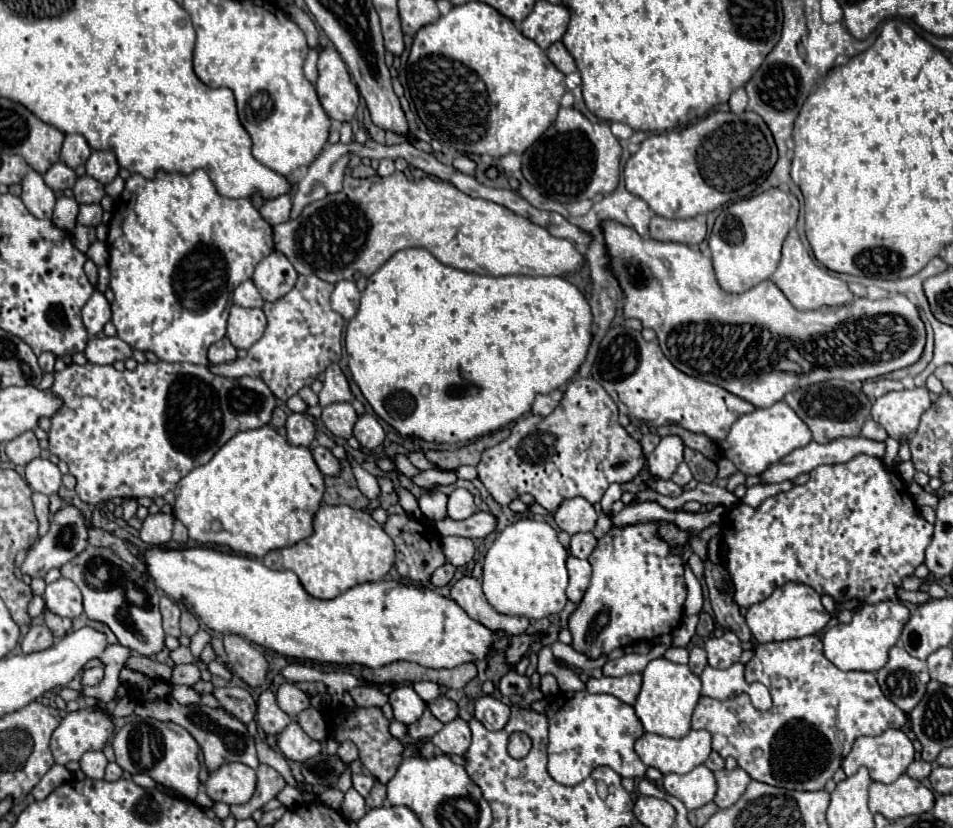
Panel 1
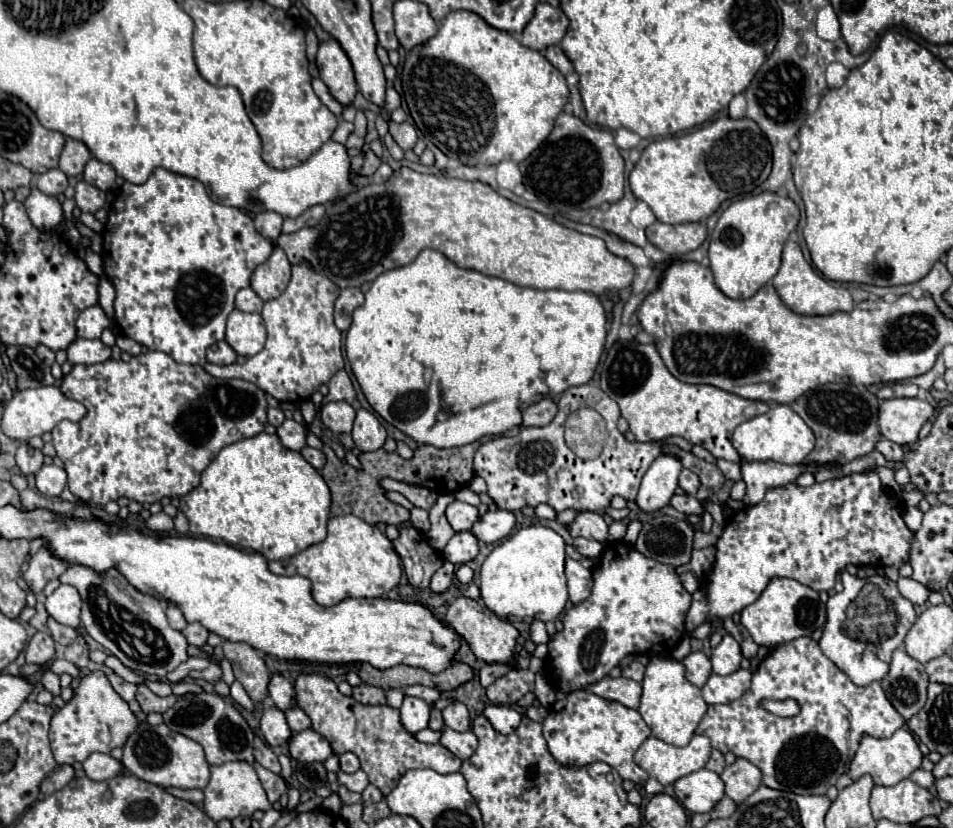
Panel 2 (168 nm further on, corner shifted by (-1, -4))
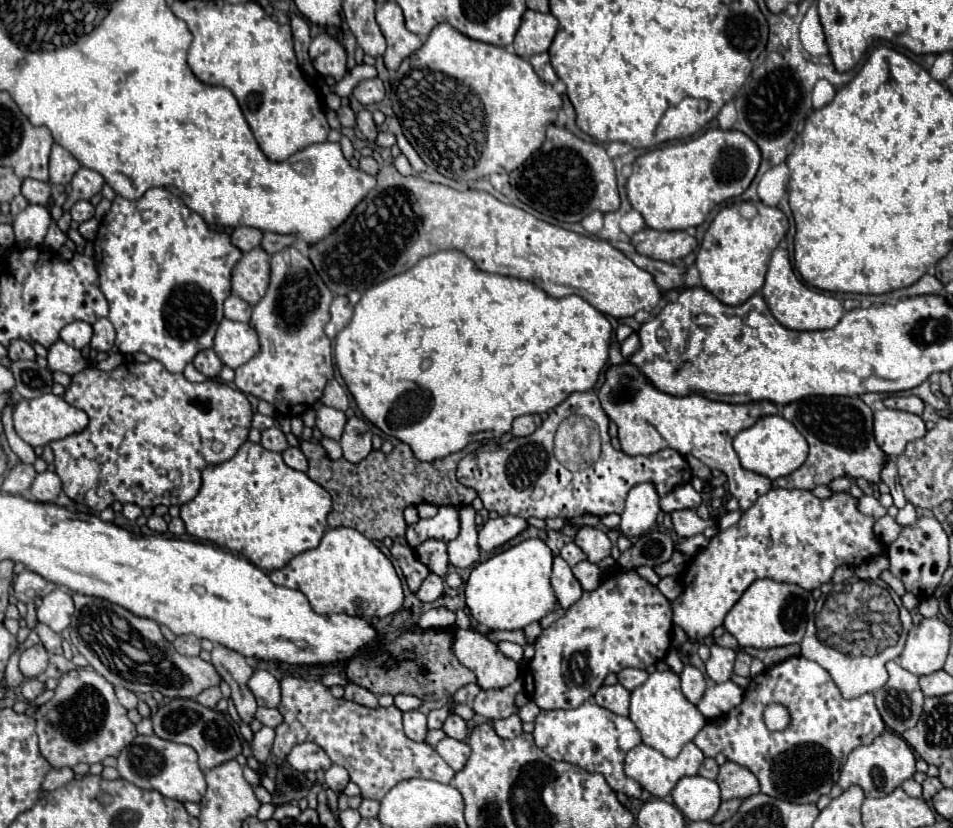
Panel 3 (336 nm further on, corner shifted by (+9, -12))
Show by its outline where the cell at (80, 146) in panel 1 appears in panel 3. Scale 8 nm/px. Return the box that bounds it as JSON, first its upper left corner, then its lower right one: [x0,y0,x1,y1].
[49,145,81,185]

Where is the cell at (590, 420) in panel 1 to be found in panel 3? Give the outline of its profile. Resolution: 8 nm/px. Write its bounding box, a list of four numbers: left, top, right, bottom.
[457,391,691,519]

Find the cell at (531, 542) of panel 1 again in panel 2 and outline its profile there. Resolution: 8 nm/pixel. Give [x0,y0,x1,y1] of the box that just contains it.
[481,525,567,621]

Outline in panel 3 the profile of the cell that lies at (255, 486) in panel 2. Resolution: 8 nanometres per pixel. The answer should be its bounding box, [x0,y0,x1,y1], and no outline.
[181,441,331,573]

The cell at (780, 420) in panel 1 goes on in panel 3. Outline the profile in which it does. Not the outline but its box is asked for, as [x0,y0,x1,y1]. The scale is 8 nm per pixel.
[733,415,809,481]

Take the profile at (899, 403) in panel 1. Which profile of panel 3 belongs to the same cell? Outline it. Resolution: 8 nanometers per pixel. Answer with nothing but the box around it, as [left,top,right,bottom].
[875,409,927,459]

